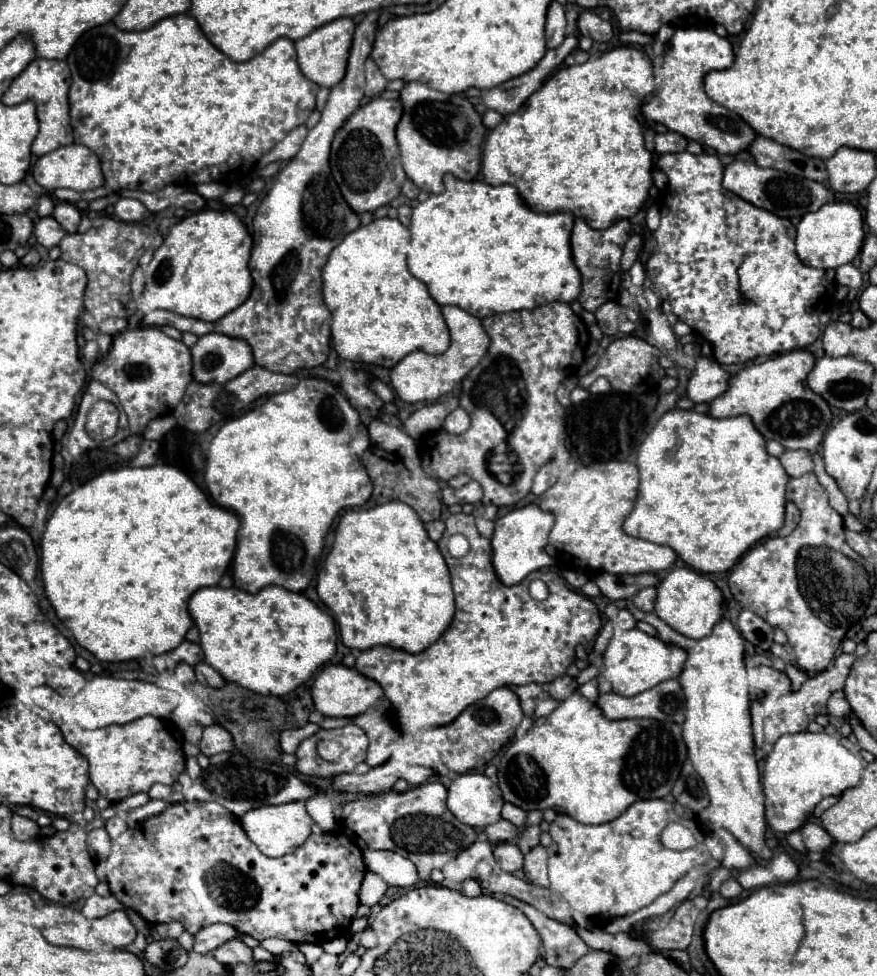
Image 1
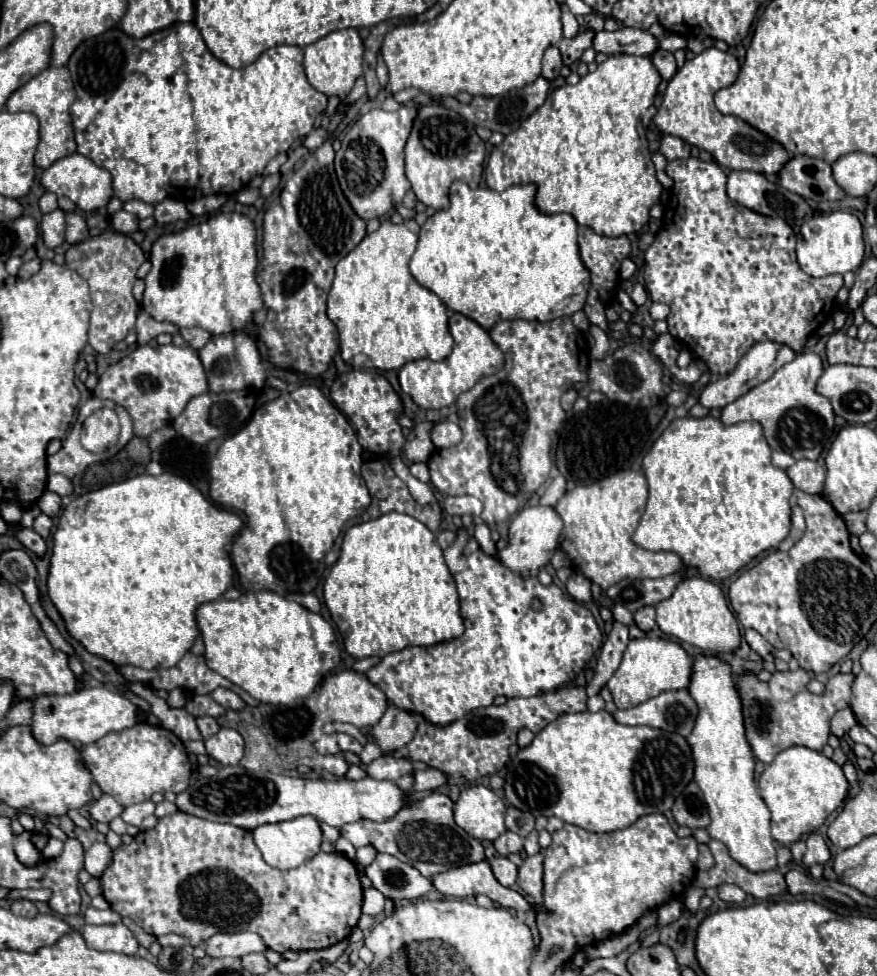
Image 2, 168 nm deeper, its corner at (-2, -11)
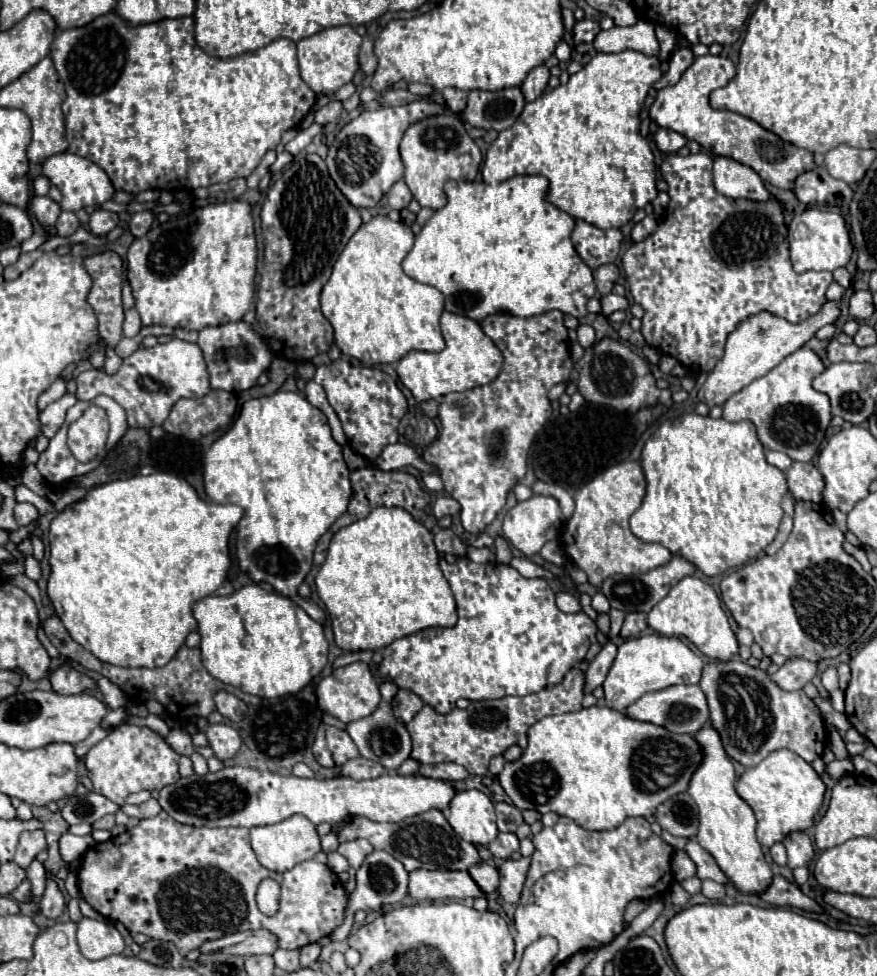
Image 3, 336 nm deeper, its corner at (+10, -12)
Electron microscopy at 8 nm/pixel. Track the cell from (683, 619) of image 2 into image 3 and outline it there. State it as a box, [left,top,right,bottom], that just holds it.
[647,576,739,660]

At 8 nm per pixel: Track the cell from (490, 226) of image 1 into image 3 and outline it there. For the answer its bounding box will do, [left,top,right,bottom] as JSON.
[403,176,597,322]

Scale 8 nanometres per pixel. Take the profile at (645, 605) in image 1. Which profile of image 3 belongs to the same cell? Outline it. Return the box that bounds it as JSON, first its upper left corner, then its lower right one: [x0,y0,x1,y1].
[621,612,649,638]

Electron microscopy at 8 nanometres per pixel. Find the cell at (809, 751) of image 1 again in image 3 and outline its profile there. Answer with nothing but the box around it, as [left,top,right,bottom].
[737,750,825,846]

